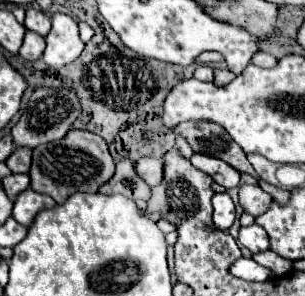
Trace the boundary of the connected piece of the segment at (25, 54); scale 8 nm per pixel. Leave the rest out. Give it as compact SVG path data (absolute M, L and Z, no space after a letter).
M25 30L25 38L23 38L23 46L19 48L19 56L25 60L37 60L41 58L43 50L45 50L45 40L39 34Z

